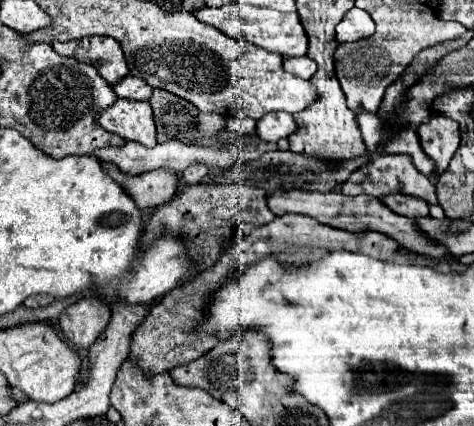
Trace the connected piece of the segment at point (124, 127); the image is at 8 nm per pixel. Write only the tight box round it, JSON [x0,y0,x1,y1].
[98,99,156,147]

